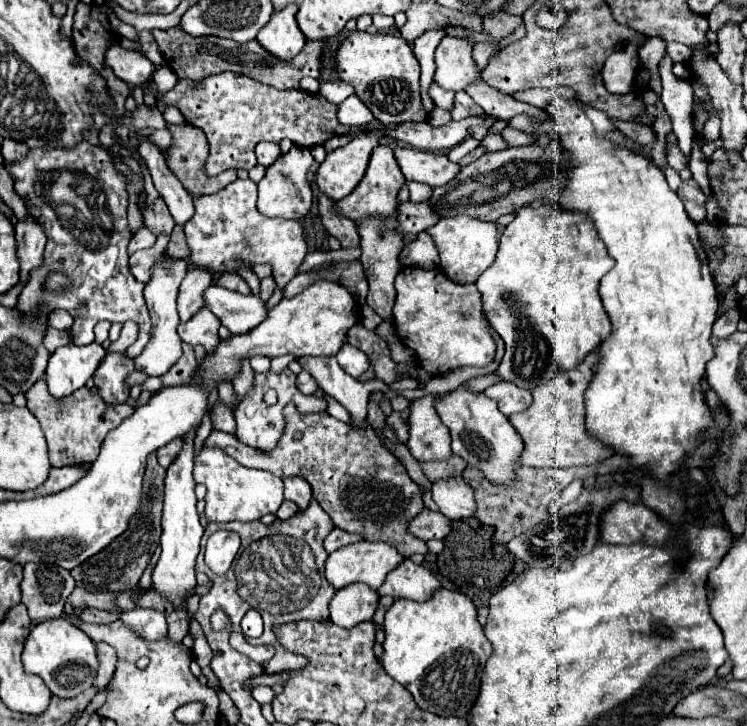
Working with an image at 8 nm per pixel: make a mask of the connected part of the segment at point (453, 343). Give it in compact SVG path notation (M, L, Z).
M402 267L394 287L394 327L398 337L406 347L414 349L420 367L432 377L458 367L486 367L494 361L496 341L482 313L482 295L474 283L458 285L440 269Z

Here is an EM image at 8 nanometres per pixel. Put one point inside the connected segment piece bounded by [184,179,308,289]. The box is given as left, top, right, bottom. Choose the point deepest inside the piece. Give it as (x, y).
(227, 231)

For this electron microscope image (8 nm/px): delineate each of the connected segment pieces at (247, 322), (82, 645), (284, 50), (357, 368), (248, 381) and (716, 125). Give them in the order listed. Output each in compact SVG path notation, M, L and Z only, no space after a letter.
M210 285L210 289L206 289L204 309L210 309L234 335L250 331L266 317L264 301L260 297L234 293L218 285Z
M64 617L34 625L24 645L22 663L28 673L40 675L48 689L52 691L52 695L58 697L76 697L78 693L90 689L96 681L100 665L96 643Z
M288 5L280 13L274 13L268 25L264 25L256 37L258 43L268 53L274 53L274 57L282 61L294 59L306 45L306 37L298 29L294 15L296 15L296 5Z
M348 343L340 349L336 359L338 359L340 367L346 369L346 373L352 377L360 377L362 373L366 373L370 369L370 359L366 357L366 353L362 353L360 349L356 349Z
M250 363L242 365L242 373L234 379L234 393L236 393L236 399L242 401L242 397L246 397L246 393L254 389L254 371L250 367Z
M712 113L712 115L710 115L710 119L706 121L702 135L704 135L704 139L706 139L706 141L714 141L714 139L718 139L718 137L720 137L720 119L718 119L718 115L716 115L716 113Z

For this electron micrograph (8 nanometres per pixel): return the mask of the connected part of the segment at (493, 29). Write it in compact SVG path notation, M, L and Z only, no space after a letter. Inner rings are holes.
M496 11L484 19L484 31L490 33L490 41L500 41L506 35L510 35L516 27L520 27L524 21L518 15L506 15L502 11Z

